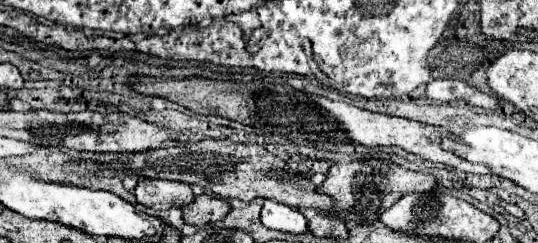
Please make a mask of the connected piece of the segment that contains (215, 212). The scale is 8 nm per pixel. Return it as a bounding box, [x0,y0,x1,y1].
[182,195,230,227]

